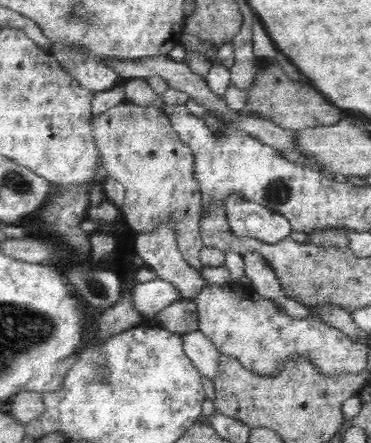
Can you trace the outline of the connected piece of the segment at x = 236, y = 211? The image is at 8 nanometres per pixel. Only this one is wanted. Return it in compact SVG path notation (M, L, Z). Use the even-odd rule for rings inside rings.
M234 192L224 202L226 218L234 236L254 238L274 244L289 237L293 231L289 220L257 202Z

